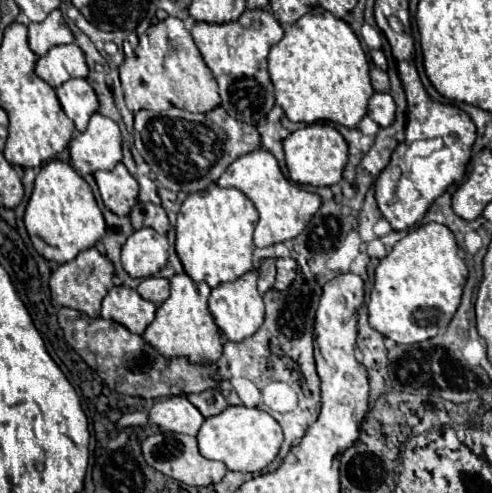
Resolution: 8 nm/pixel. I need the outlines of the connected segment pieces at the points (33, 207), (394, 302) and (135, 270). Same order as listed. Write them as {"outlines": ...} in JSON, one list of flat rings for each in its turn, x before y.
{"outlines":[[[59,159,45,163,37,175,35,189,25,209,25,227,37,253,59,265,75,259,105,235,105,219,89,183,75,173,69,163]],[[425,223,395,243,393,251,375,269,375,287,369,301,369,323,395,343,421,343,445,333,467,283,467,265,459,257,455,235,441,223]],[[151,227,135,231,121,251,123,269,137,279,157,275,169,259,169,243,165,235,155,233]]]}

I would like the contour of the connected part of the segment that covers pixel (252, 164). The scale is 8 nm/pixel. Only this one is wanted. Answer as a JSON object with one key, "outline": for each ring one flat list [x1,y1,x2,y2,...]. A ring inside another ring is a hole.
{"outline":[[267,149,251,151,239,157,237,161,233,161,217,183,221,187,237,187,255,203,259,211,259,221,255,225,253,241,257,247,269,247,269,245,275,245,287,239,295,239,305,229,307,221,311,221,311,217,321,207,321,197,289,181,279,169,277,159]]}

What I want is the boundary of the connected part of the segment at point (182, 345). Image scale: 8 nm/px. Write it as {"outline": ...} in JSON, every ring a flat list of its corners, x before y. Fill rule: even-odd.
{"outline":[[187,273,173,275,171,279,171,295,157,307,153,323,145,329,143,339,151,343,161,355,167,359,173,357,189,357,193,363,217,363,223,353,223,339,221,331,215,325,207,299,209,299,209,285,193,281]]}

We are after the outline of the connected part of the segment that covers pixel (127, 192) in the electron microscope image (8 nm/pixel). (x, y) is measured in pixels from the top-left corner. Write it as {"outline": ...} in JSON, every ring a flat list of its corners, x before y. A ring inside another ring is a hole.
{"outline":[[119,163,111,171,97,171,95,181,99,185,99,193,105,207,119,217,127,215,127,211,137,205,139,185,123,163]]}

